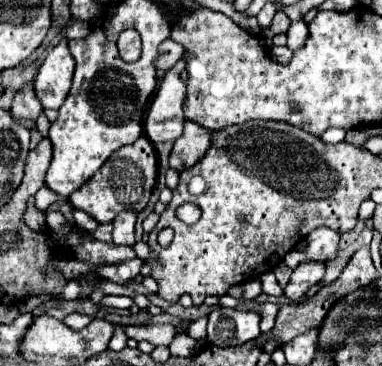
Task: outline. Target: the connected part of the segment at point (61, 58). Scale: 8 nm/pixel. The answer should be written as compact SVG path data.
M66 40L48 50L46 60L34 80L34 90L44 108L58 110L70 92L74 76L74 58L68 52Z

